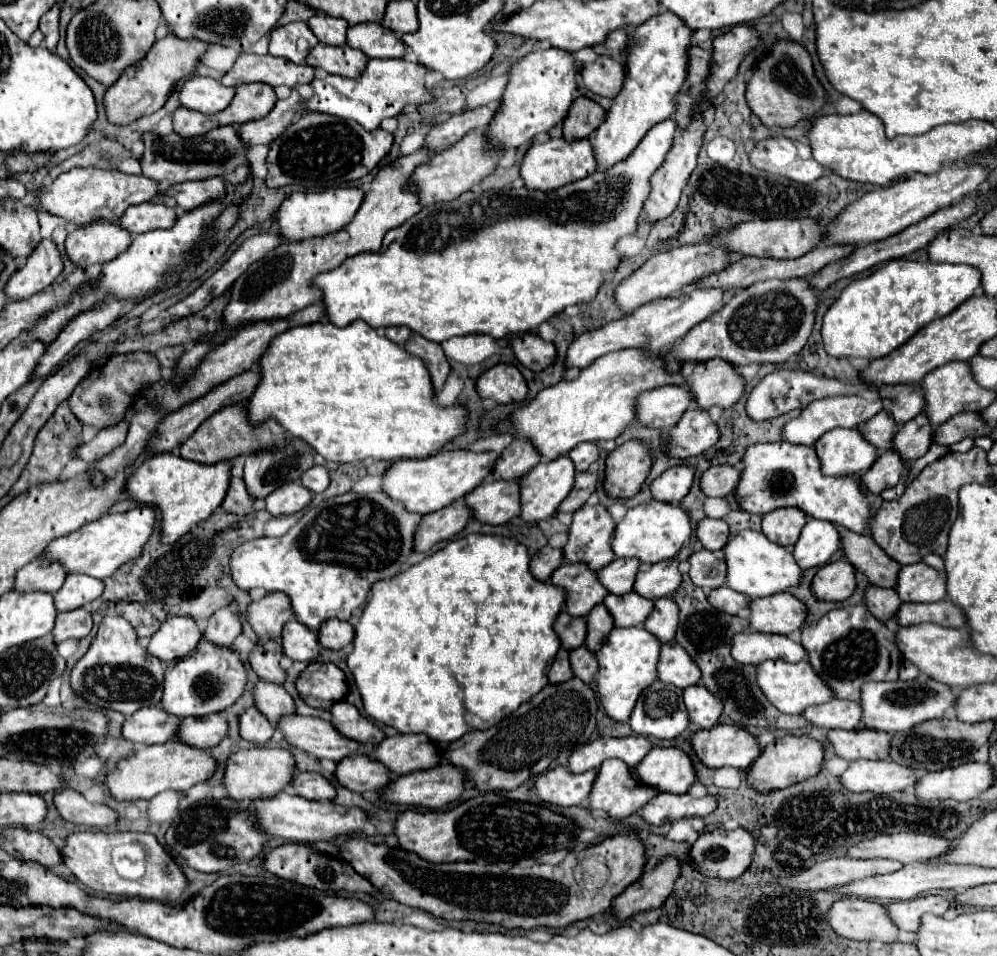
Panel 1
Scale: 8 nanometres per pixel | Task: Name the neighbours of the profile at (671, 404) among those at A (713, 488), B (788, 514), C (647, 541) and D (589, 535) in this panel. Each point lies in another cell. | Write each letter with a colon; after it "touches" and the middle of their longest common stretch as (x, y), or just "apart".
A: apart
B: apart
C: apart
D: apart

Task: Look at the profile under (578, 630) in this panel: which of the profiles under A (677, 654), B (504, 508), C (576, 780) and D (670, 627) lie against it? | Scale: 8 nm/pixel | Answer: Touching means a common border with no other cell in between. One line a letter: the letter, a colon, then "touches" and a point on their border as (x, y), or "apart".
A: apart
B: apart
C: apart
D: apart

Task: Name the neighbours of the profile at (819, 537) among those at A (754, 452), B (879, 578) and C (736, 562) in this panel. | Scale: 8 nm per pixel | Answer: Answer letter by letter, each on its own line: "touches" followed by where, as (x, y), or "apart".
A: touches (823, 520)
B: touches (839, 536)
C: touches (796, 560)

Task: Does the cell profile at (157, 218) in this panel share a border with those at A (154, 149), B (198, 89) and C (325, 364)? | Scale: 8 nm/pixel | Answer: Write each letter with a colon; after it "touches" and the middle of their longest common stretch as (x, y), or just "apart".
A: apart
B: apart
C: apart

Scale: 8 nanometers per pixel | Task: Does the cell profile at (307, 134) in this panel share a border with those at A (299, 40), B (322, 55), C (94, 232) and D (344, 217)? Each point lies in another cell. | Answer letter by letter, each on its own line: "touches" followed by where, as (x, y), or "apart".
A: apart
B: apart
C: apart
D: touches (329, 187)

